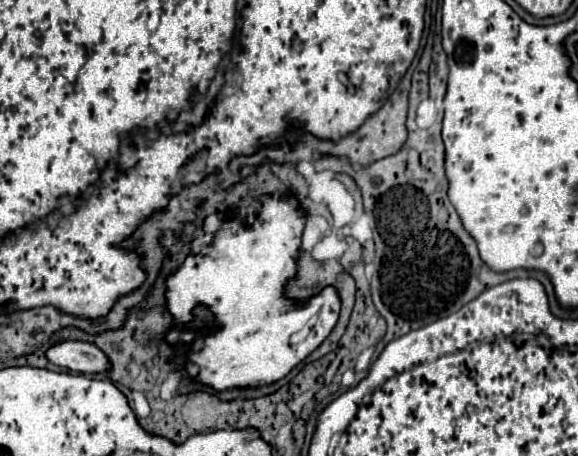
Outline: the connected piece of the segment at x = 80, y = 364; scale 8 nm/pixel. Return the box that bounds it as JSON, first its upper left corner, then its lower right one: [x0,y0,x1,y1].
[46,339,110,375]

